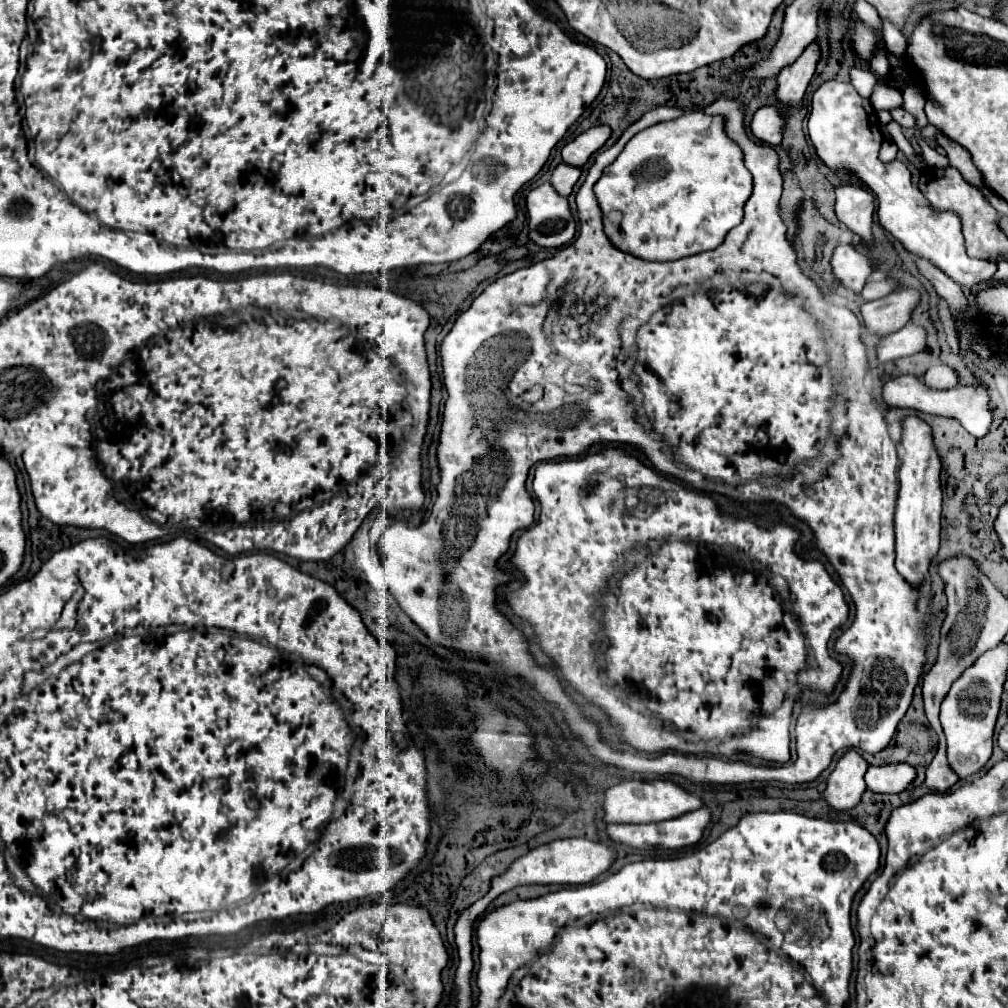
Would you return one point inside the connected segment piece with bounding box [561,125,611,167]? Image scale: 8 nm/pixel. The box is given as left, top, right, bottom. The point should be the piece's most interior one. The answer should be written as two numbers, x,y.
577,152

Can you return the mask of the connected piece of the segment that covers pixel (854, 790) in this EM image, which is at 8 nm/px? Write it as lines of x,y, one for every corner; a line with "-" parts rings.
853,749
847,751
839,759
835,771
827,781
827,789
823,793
825,801
835,809
855,807
867,789
863,779
867,769
869,769
869,763
857,751

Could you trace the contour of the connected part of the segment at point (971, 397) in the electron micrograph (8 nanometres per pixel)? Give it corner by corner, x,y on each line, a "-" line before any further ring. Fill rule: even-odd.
901,375
897,379
891,379
883,387
883,399
891,407
907,407
921,413
941,415
959,421
973,437
985,437
989,433
989,427
993,423
993,409
989,401
989,391
983,383
977,385
957,385
953,389
929,389
925,383
915,379
913,375

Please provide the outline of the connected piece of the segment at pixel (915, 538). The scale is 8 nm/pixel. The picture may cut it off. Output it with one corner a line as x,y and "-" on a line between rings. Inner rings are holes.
917,415
905,417
901,445
905,449
905,455
903,455
903,465
899,469
901,489
895,511
895,537
897,537
895,567
911,585
919,585
925,581
929,561
940,547
941,457
933,443
931,427

